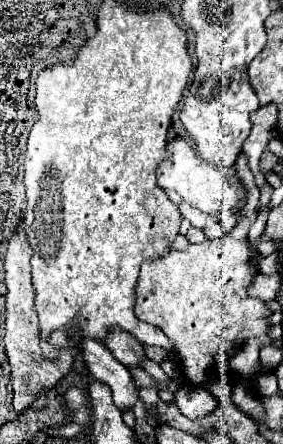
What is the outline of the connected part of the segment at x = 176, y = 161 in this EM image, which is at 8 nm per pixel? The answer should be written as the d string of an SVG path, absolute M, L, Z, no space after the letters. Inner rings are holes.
M175 138L167 144L171 156L159 164L157 168L157 184L163 190L173 190L177 192L187 204L191 204L193 208L209 214L209 216L219 216L219 212L223 208L235 208L239 206L239 192L237 192L237 184L233 182L231 174L227 168L223 166L215 166L215 164L207 164L189 142L185 142L183 138Z

